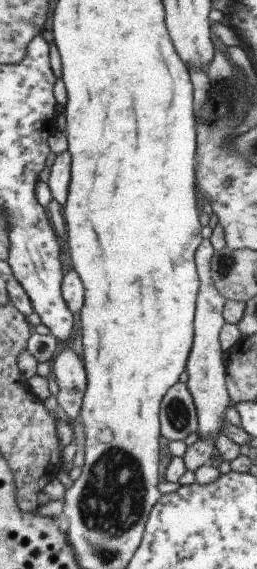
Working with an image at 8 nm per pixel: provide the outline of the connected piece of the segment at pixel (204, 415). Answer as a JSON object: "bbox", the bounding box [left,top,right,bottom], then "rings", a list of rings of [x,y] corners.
{"bbox":[184,239,231,442],"rings":[[[201,239],[195,249],[195,266],[199,279],[199,286],[195,301],[192,345],[186,360],[184,371],[187,372],[187,381],[184,384],[190,392],[195,410],[199,439],[211,439],[213,442],[220,433],[220,422],[224,419],[227,405],[231,403],[224,383],[226,377],[225,367],[222,366],[219,340],[219,329],[224,322],[222,308],[226,301],[216,290],[210,274],[210,262],[214,248],[209,239]]]}

